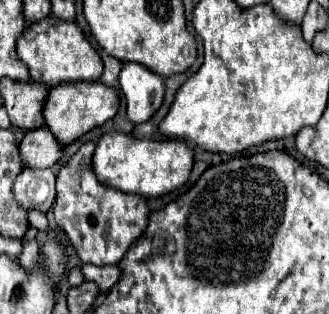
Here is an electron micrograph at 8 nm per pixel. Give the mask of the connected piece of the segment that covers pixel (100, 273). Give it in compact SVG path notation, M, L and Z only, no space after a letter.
M86 264L82 268L84 280L92 280L100 286L100 290L110 290L122 276L118 266L94 266L94 264Z

